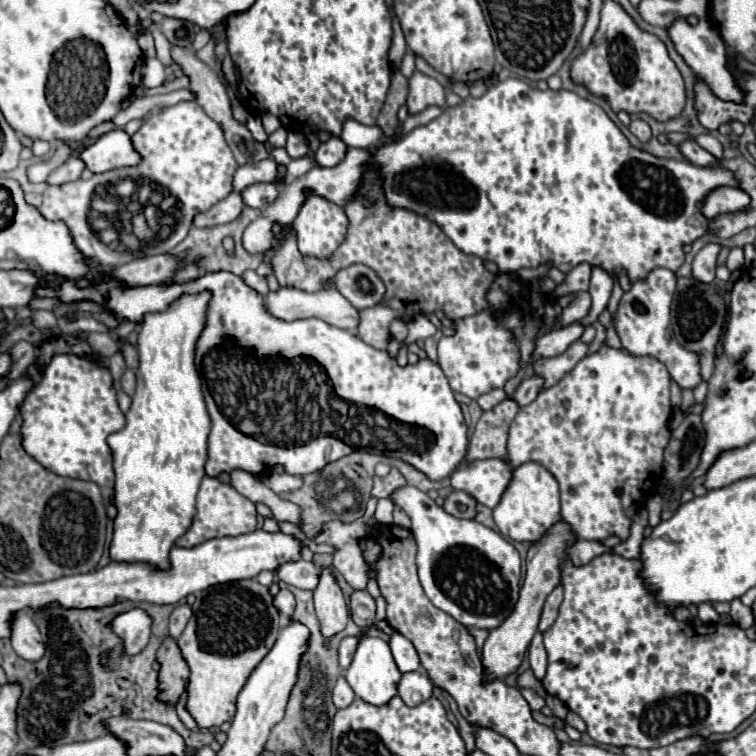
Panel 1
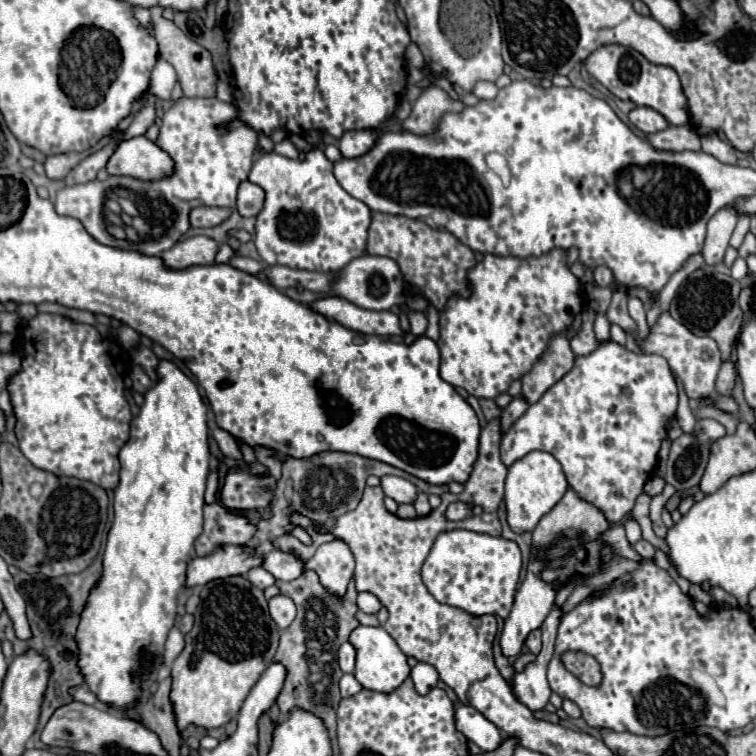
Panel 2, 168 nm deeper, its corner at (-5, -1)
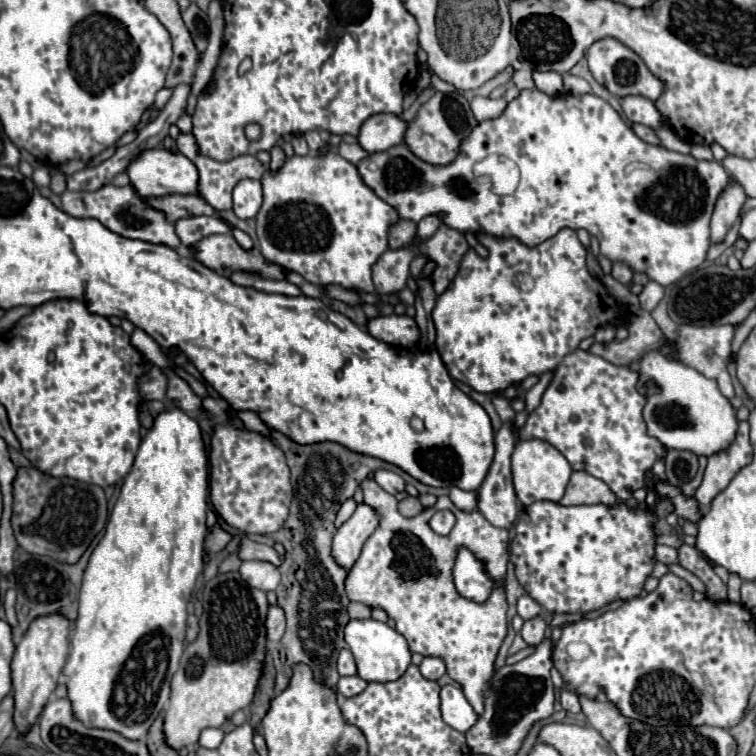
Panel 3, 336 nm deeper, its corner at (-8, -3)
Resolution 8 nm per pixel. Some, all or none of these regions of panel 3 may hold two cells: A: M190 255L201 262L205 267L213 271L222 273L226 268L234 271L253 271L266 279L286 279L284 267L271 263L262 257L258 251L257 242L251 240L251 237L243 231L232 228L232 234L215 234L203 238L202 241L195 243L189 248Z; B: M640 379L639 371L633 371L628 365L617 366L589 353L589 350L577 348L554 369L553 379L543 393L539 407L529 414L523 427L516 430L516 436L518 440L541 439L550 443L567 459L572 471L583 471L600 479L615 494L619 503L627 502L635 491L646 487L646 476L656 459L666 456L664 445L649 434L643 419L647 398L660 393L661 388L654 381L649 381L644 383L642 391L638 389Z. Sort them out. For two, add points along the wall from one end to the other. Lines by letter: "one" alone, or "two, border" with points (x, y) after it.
A: two, border (232, 233), (234, 240), (245, 250), (251, 250), (256, 247)
B: one

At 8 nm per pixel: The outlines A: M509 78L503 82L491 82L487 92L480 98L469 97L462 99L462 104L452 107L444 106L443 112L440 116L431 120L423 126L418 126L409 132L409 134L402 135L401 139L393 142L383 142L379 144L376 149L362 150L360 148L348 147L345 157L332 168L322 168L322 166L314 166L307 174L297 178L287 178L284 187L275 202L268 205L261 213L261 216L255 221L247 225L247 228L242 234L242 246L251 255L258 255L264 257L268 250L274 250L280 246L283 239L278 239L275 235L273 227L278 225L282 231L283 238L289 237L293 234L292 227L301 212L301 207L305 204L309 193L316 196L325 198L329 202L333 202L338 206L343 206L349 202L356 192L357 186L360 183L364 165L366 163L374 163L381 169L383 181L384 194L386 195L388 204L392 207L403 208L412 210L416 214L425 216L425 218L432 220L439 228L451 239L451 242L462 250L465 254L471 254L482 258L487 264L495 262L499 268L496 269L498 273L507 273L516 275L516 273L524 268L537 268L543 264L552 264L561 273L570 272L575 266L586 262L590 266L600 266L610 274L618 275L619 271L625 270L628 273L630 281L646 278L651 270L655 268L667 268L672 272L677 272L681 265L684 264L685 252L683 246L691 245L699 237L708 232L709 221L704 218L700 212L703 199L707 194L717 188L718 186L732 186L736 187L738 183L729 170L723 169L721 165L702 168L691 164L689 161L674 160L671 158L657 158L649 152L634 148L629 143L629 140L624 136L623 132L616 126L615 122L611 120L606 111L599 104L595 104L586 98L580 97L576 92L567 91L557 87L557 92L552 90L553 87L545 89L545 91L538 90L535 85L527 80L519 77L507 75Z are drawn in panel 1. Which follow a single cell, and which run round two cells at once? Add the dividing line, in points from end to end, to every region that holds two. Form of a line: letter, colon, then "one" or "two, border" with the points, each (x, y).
A: one

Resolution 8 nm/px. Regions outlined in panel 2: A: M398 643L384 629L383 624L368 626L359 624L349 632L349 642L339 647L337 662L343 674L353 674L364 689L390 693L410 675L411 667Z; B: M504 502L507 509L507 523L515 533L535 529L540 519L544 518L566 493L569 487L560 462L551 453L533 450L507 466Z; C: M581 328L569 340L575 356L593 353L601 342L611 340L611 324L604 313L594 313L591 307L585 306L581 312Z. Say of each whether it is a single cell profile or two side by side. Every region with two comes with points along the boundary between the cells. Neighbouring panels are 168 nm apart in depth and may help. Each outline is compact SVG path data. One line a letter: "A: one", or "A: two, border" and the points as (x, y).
A: two, border (349, 641), (355, 650), (353, 673)
B: one
C: two, border (594, 313), (592, 329), (594, 336), (600, 342)

